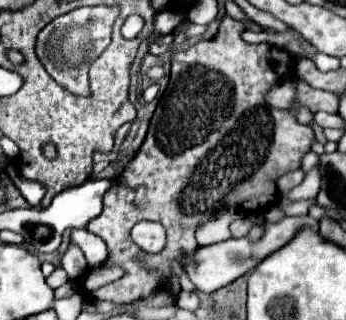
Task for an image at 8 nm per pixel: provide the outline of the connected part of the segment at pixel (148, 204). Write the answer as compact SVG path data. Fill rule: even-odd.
M226 16L220 24L218 34L212 40L200 40L192 48L178 50L172 54L170 82L166 92L158 100L142 148L138 150L134 160L126 166L126 172L118 178L118 186L106 192L102 214L96 216L96 220L88 222L86 226L96 236L104 238L104 242L108 244L106 262L120 266L124 270L124 278L94 290L92 294L88 294L88 298L128 304L148 296L150 292L164 288L166 280L178 274L176 268L184 268L186 264L190 264L194 252L200 248L194 236L200 224L214 220L222 212L222 208L232 204L250 210L250 214L268 210L268 206L276 204L278 200L276 178L298 170L304 154L310 152L310 146L314 142L312 128L298 124L292 112L270 108L264 100L266 92L294 70L294 58L288 52L278 50L276 46L270 44L244 42L240 36L244 30L246 28L242 22ZM202 158L204 158L204 172L196 172L196 168L202 164ZM140 220L160 222L166 228L168 244L158 256L142 252L132 242L130 230Z

